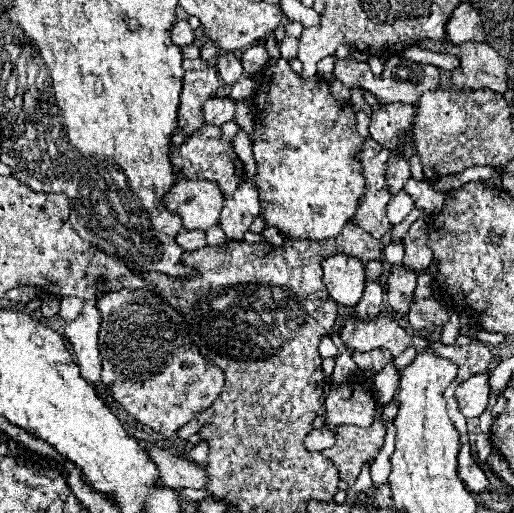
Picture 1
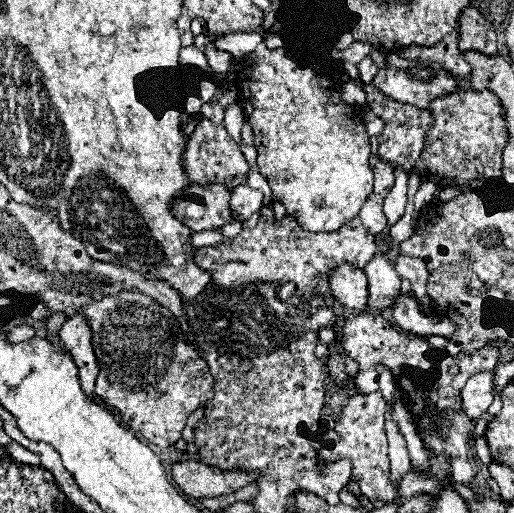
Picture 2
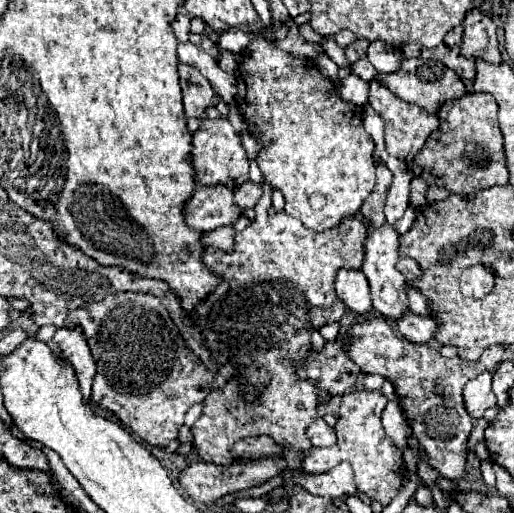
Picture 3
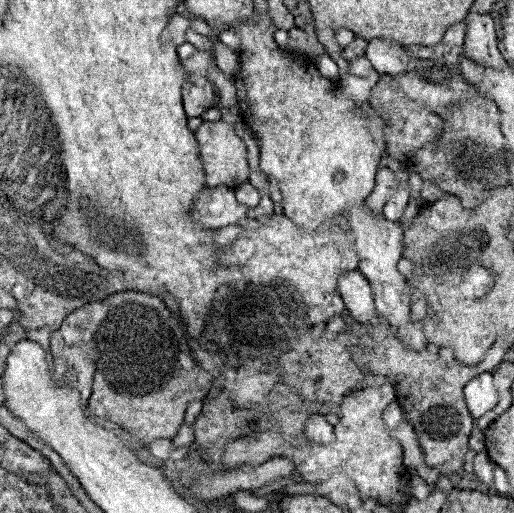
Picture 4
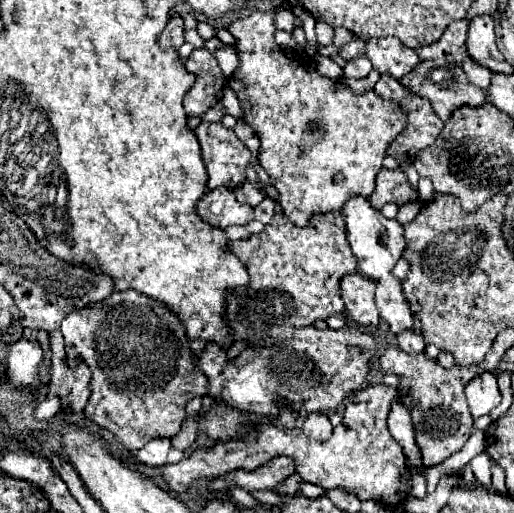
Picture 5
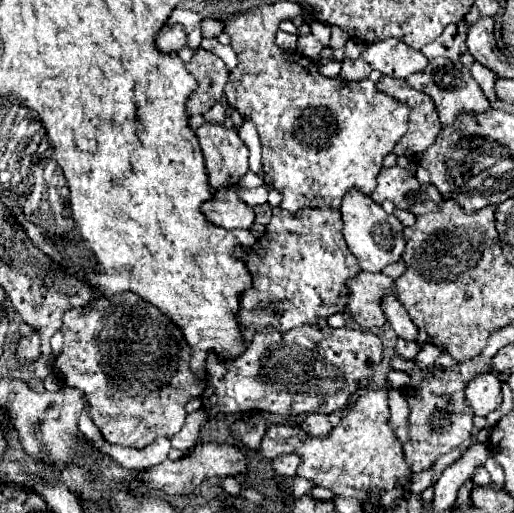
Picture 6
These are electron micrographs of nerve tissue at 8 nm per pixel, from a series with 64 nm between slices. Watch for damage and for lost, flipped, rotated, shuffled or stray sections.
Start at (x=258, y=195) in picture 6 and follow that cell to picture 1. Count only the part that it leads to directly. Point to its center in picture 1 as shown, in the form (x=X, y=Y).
(x=240, y=210)

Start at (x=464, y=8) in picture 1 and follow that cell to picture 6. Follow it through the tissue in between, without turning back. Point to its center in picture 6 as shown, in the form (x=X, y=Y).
(x=482, y=44)

